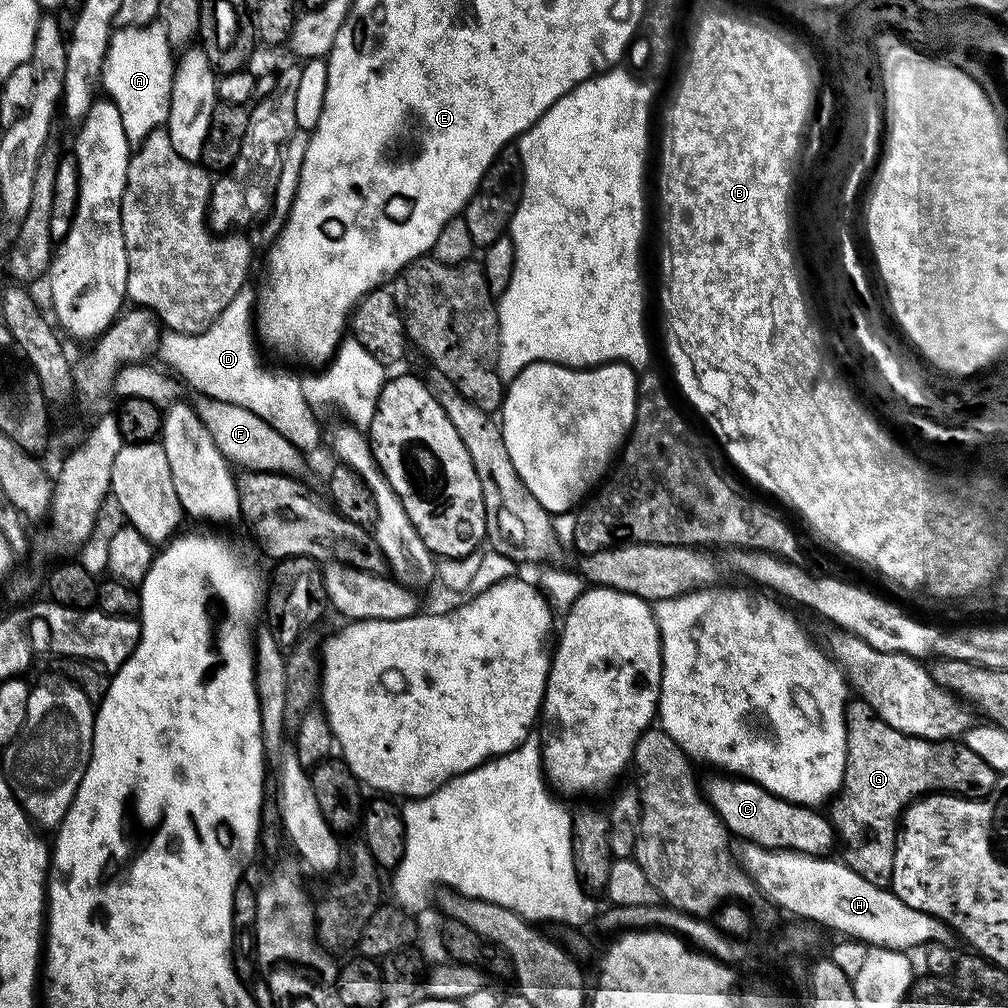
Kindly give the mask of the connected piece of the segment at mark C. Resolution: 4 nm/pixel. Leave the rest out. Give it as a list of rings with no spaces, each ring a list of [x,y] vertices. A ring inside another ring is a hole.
[[[716,774],[708,781],[703,781],[702,791],[708,805],[718,814],[718,818],[728,827],[733,837],[741,836],[741,841],[756,844],[760,848],[771,848],[777,852],[801,852],[807,856],[827,857],[832,848],[832,843],[837,843],[836,829],[832,827],[832,821],[824,816],[815,807],[807,804],[791,804],[788,800],[778,798],[770,794],[762,786],[758,786],[752,780],[733,778],[728,774]]]

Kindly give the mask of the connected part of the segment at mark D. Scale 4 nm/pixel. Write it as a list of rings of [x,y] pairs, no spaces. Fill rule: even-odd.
[[[245,285],[238,294],[234,296],[233,302],[222,310],[222,314],[215,321],[196,335],[178,334],[174,330],[165,331],[161,335],[158,345],[158,356],[173,369],[175,375],[180,374],[181,378],[188,382],[197,395],[206,395],[216,401],[233,402],[236,406],[242,406],[254,412],[257,416],[267,422],[268,425],[278,430],[287,441],[299,449],[305,457],[318,453],[324,448],[324,436],[321,432],[317,413],[311,408],[302,396],[300,379],[297,375],[290,376],[284,372],[272,372],[262,366],[256,352],[256,334],[254,331],[254,311],[257,293],[251,289],[251,285]]]

